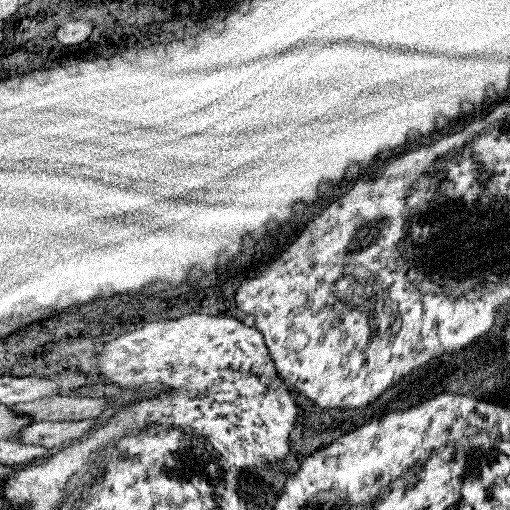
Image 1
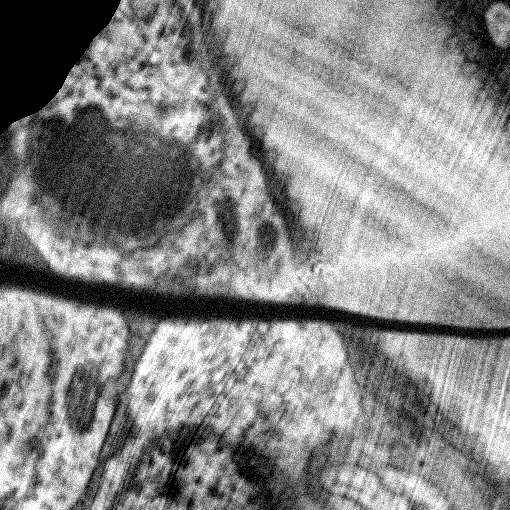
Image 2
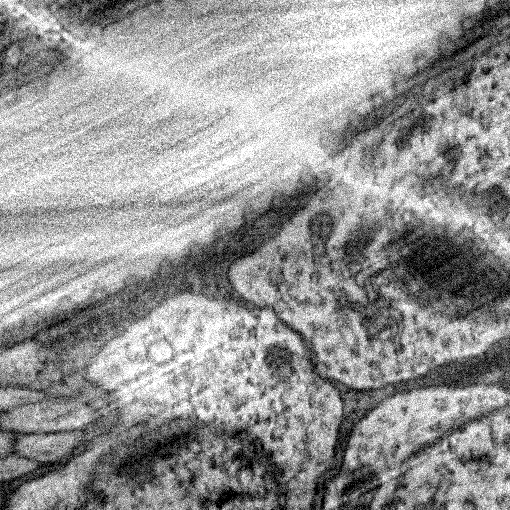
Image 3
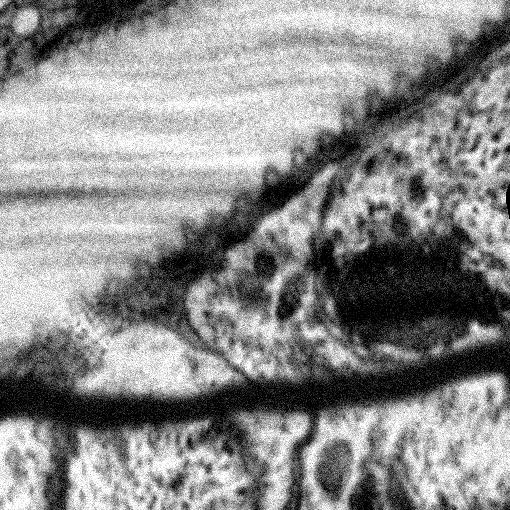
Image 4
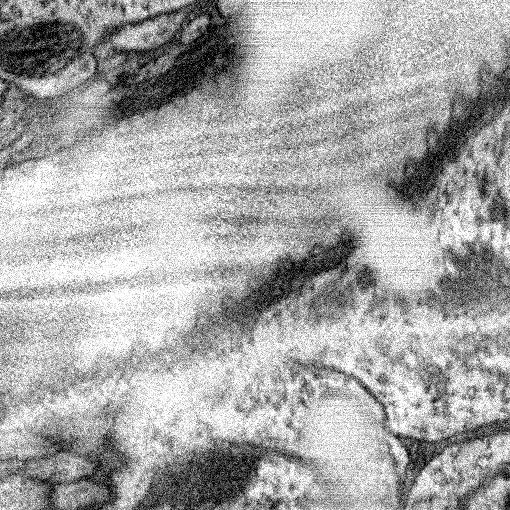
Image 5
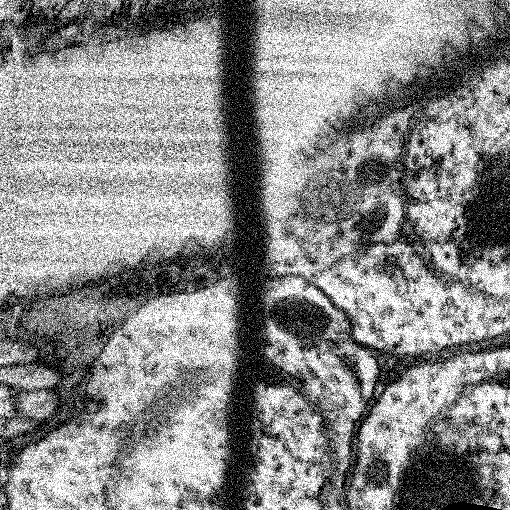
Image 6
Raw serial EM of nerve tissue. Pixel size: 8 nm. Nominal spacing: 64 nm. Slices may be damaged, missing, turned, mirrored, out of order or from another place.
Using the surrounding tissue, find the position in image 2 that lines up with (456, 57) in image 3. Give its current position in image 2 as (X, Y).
(210, 38)

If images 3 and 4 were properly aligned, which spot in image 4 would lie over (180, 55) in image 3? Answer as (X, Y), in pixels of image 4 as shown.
(155, 72)

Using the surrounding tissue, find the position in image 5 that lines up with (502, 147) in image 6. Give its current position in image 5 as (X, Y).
(474, 240)

